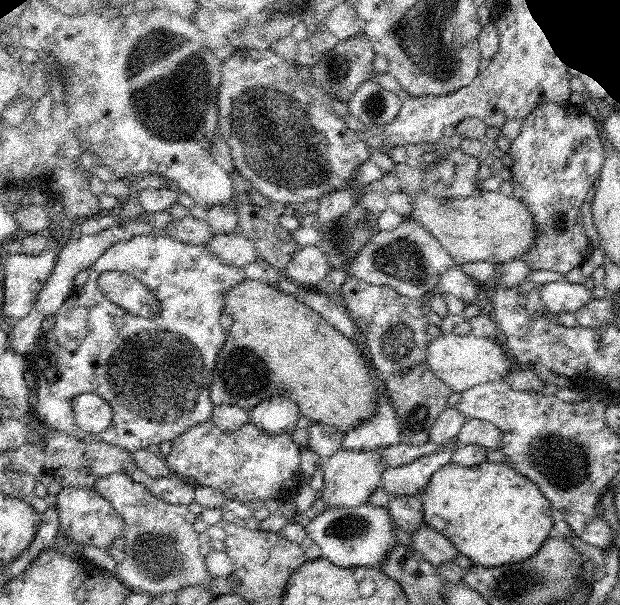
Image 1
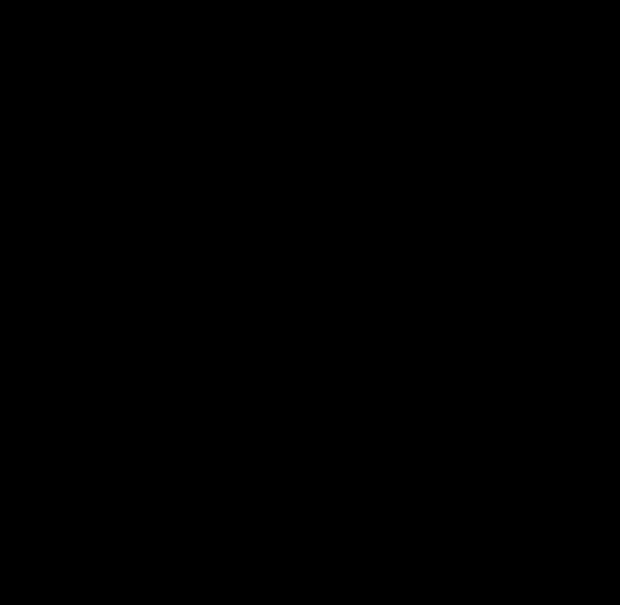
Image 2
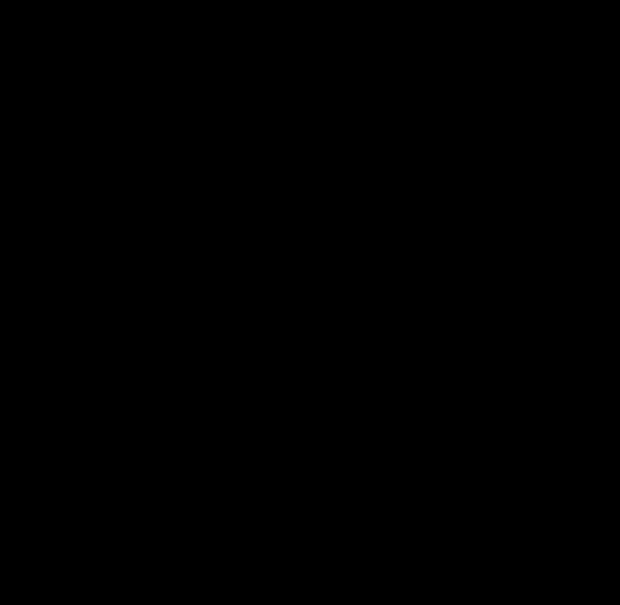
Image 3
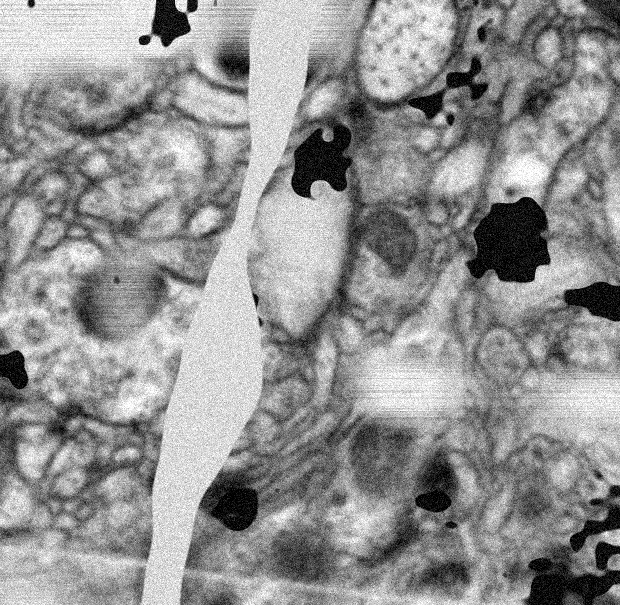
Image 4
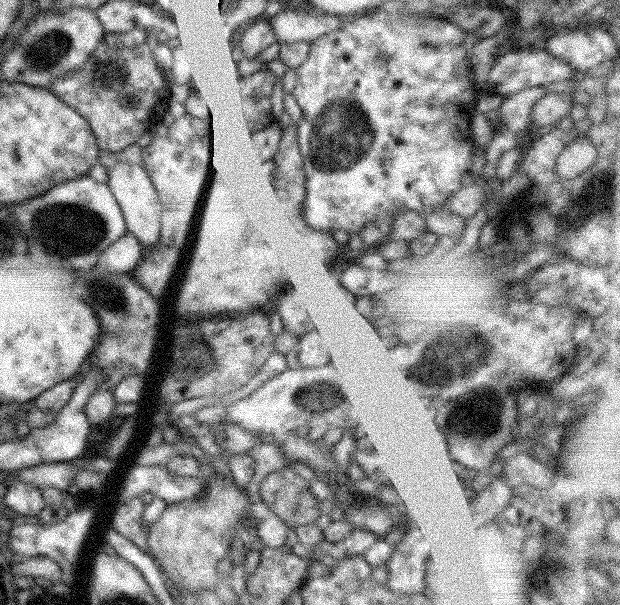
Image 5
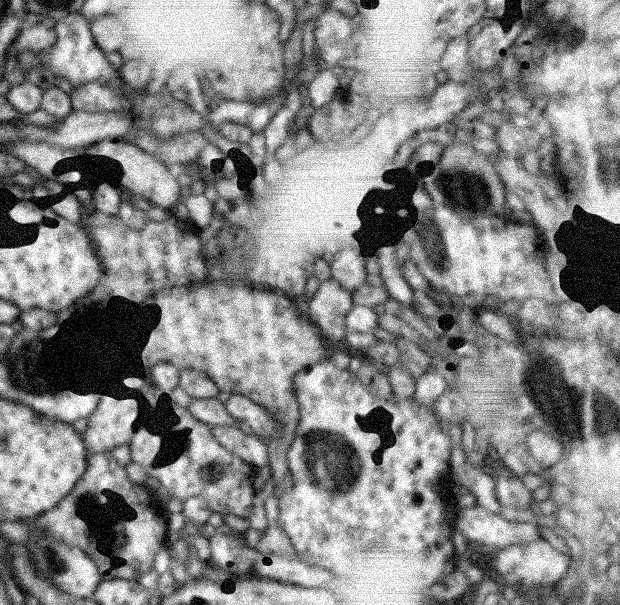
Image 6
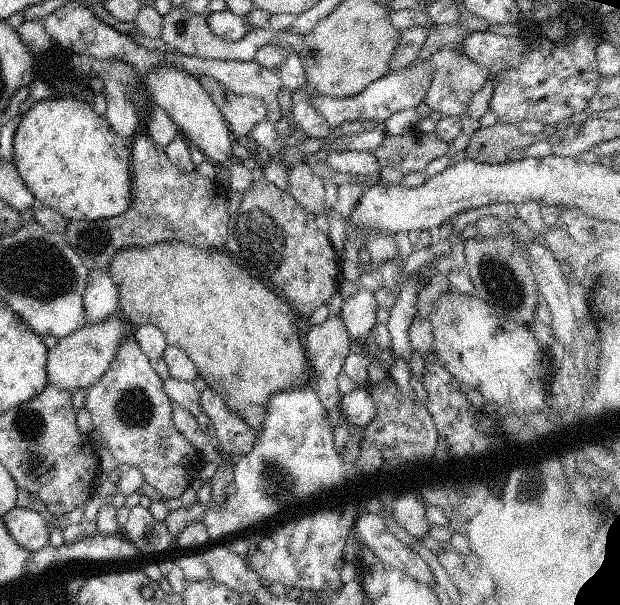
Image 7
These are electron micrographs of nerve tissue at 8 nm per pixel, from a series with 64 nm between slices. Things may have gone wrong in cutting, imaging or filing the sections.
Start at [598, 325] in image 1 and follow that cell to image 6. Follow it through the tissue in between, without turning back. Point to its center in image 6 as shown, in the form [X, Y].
[109, 32]

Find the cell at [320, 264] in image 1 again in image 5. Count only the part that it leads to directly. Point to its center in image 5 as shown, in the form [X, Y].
[300, 314]

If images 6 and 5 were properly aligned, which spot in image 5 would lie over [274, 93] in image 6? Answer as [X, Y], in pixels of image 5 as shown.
[219, 516]

